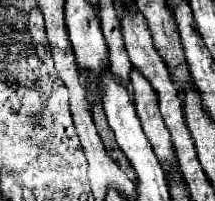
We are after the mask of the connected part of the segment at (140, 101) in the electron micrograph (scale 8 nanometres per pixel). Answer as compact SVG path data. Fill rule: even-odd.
M135 68L131 72L131 92L133 92L133 104L135 104L137 116L141 120L143 132L147 134L147 140L151 142L163 170L179 168L179 162L177 162L175 150L173 150L173 142L171 142L171 134L159 112L157 94L149 86L149 82L143 78L143 74Z

